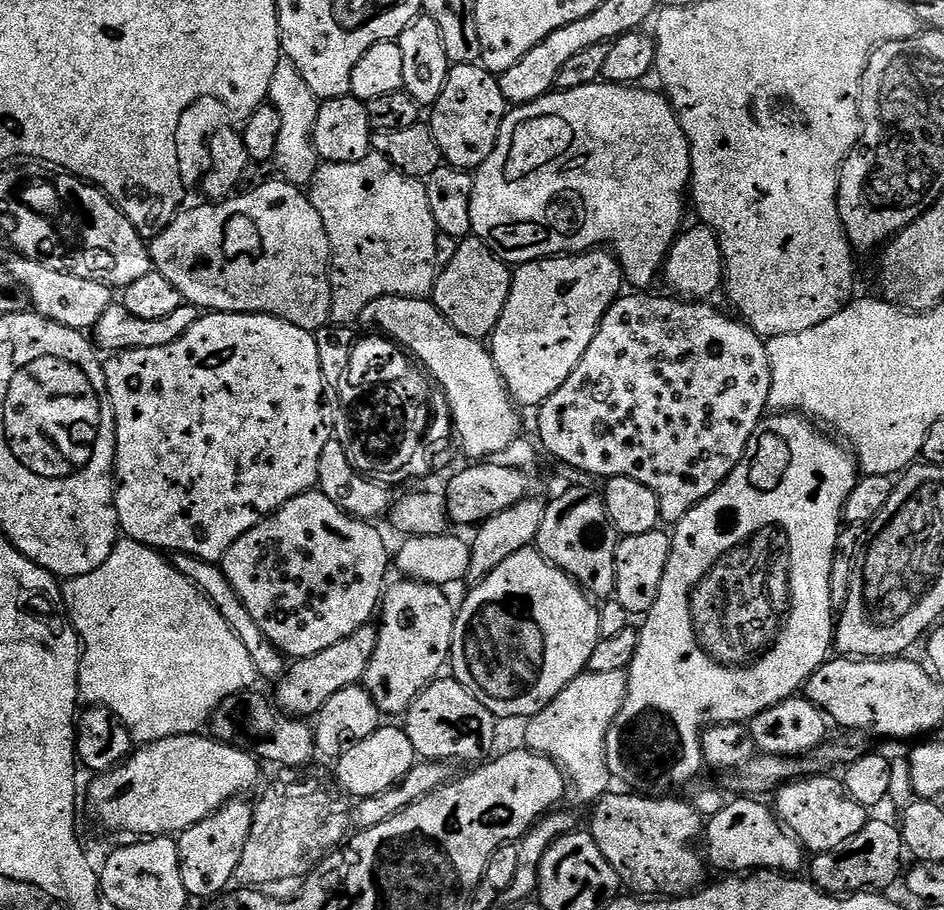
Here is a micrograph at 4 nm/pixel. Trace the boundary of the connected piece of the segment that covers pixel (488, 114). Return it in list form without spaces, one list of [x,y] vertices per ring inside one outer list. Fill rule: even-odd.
[[[479,63],[451,65],[446,86],[430,108],[430,127],[440,147],[441,157],[454,168],[480,168],[482,162],[490,158],[509,111],[510,105],[502,94],[500,81],[493,73],[487,72]]]

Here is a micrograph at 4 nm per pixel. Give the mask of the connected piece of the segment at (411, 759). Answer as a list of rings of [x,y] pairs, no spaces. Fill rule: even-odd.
[[[381,726],[374,730],[374,734],[355,740],[340,753],[335,761],[334,779],[349,797],[377,796],[393,788],[417,763],[418,757],[414,750],[414,742],[410,742],[403,727]]]

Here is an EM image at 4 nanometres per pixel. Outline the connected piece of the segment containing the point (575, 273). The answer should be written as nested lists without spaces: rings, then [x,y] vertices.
[[[608,250],[531,260],[528,264],[519,265],[512,272],[510,294],[502,310],[502,318],[498,318],[498,326],[490,337],[490,351],[494,366],[498,366],[498,374],[508,387],[508,393],[521,409],[539,409],[546,398],[550,398],[550,394],[554,394],[554,390],[558,390],[558,386],[562,386],[562,382],[566,382],[566,378],[574,374],[574,366],[582,362],[586,346],[594,342],[594,334],[598,334],[598,326],[606,310],[610,310],[613,302],[620,299],[620,287],[625,287],[625,284],[624,272]]]

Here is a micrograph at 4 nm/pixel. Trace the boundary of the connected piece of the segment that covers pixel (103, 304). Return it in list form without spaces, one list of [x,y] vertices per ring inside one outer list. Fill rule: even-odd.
[[[12,254],[12,257],[7,257],[6,263],[10,274],[14,274],[14,278],[18,278],[18,282],[22,282],[22,286],[27,290],[34,311],[67,328],[95,329],[102,314],[106,314],[106,310],[114,303],[114,292],[108,285],[78,278],[69,272],[59,272],[46,266],[43,260],[31,260],[19,254]]]

